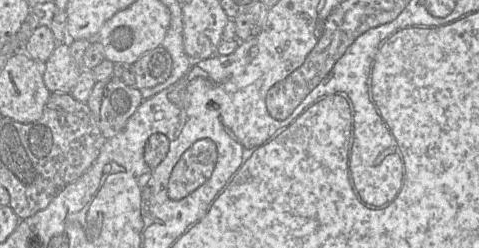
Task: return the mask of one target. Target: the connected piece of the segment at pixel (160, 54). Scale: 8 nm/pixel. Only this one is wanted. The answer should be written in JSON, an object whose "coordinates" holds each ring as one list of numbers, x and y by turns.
{"coordinates":[[162,45,148,51,132,64,135,87,146,89,166,81,172,67,172,57]]}

